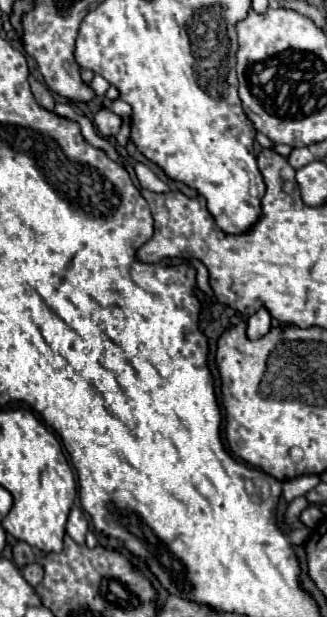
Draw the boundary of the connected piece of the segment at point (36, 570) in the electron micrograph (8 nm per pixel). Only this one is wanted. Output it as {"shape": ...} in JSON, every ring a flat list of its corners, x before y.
{"shape":[[26,564,24,568,22,568,22,574,24,574,24,580,30,584,30,586,36,586,36,584,40,584,42,582,42,578,44,578,44,570,42,570,42,566,40,564]]}

